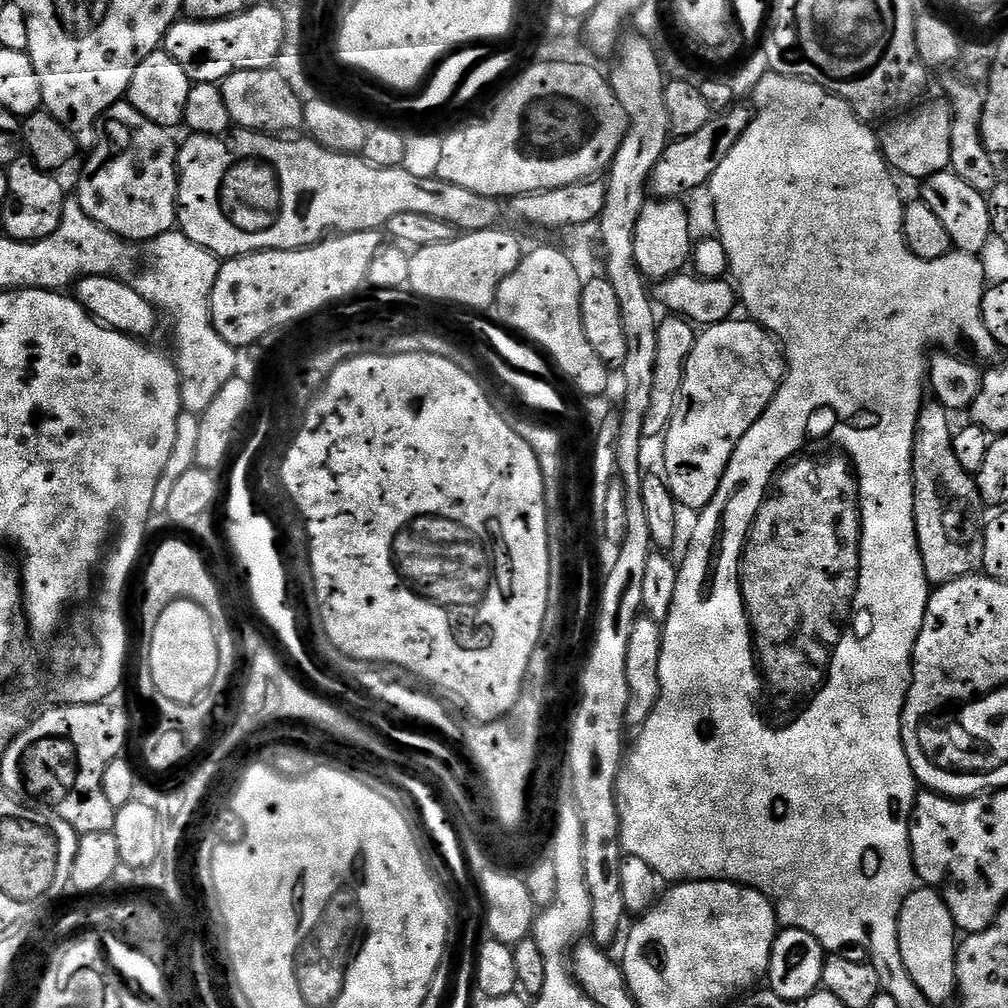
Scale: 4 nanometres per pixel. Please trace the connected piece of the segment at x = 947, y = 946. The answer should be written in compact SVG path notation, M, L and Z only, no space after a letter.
M916 886L900 908L898 946L914 986L926 994L933 1006L940 1006L956 996L956 945L958 929L946 902L931 886Z

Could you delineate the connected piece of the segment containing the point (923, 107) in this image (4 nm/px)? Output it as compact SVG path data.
M944 98L928 100L925 104L919 104L917 103L915 107L908 110L913 110L913 112L889 119L885 123L889 124L884 129L879 129L878 135L880 137L880 151L884 153L889 168L895 170L899 175L901 172L904 176L923 178L934 172L945 171L950 165L952 105Z

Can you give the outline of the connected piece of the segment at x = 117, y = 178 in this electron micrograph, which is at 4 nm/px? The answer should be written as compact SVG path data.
M130 103L107 108L94 125L92 149L74 192L82 210L123 240L147 242L173 231L178 224L176 195L180 174L178 144L172 141L172 135L169 129L134 110Z

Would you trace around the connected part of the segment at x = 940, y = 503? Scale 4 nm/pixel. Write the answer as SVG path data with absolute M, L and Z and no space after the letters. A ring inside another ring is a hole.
M935 398L925 399L918 414L918 426L912 447L912 485L914 486L914 522L916 541L929 585L939 586L957 580L959 576L971 576L984 567L984 529L986 527L986 505L976 485L976 477L962 470L954 454L953 417Z

